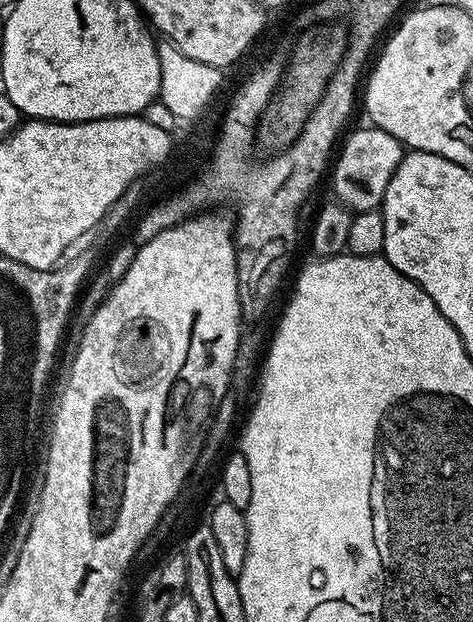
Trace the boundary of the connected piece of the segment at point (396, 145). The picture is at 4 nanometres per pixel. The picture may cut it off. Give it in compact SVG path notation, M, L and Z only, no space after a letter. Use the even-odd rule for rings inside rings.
M374 127L366 128L355 130L352 128L342 138L333 161L333 172L330 174L331 185L335 188L334 196L342 205L346 205L352 214L364 213L382 206L385 191L405 152L402 143L393 139L389 131L381 131ZM334 169L335 174L333 174Z

